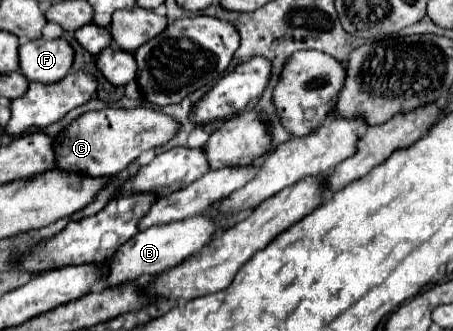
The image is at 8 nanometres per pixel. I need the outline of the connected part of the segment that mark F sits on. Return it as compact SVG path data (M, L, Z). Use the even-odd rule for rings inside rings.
M31 39L19 47L21 73L29 81L55 83L63 79L75 59L75 51L65 39Z

